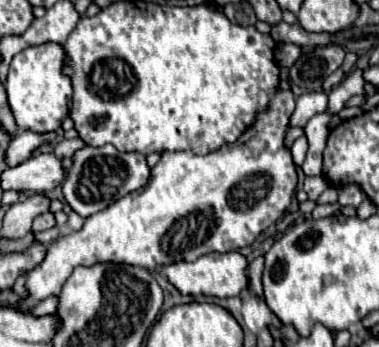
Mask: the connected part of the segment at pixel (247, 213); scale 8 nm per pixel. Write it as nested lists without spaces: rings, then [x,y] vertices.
[[[279,90],[271,98],[267,110],[257,112],[255,122],[237,138],[235,144],[225,144],[205,156],[193,154],[189,150],[163,152],[159,164],[151,168],[151,180],[143,190],[131,192],[131,196],[125,196],[103,212],[89,216],[79,232],[57,238],[51,244],[43,264],[27,274],[29,298],[21,300],[19,308],[31,312],[39,300],[59,294],[75,266],[91,266],[95,262],[123,262],[153,270],[155,266],[165,266],[179,260],[193,262],[199,256],[211,252],[225,254],[251,246],[263,230],[267,230],[271,224],[277,224],[289,212],[297,190],[295,162],[291,158],[291,150],[285,146],[285,134],[289,130],[293,110],[295,94],[291,90]]]

